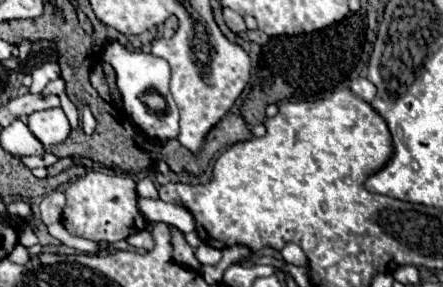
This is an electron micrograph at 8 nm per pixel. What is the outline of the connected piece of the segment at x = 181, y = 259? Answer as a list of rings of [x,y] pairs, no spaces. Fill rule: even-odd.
[[[169,226],[169,234],[171,234],[171,244],[173,244],[173,260],[189,270],[199,270],[201,264],[193,256],[193,248],[187,244],[185,234],[179,232],[175,226]]]

